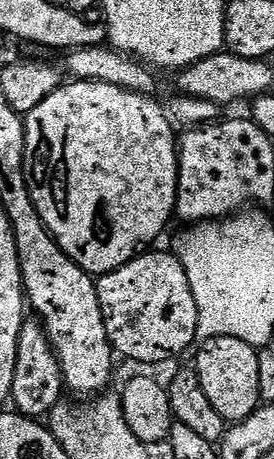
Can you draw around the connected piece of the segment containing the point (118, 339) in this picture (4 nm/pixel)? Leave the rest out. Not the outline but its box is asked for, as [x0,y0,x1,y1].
[96,253,198,362]

